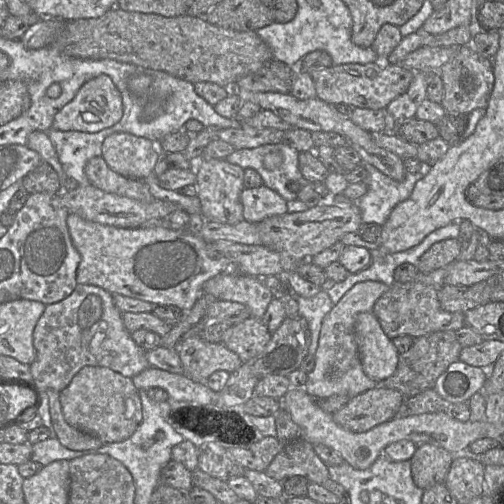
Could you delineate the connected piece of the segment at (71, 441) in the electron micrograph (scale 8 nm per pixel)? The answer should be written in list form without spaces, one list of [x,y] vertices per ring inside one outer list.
[[[54,389],[46,390],[49,398],[50,418],[59,442],[73,451],[98,449],[104,443],[97,437],[84,433],[71,426],[64,418],[60,393]]]

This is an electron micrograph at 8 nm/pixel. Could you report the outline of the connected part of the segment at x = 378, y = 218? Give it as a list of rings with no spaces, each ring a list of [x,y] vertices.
[[[363,163],[367,170],[367,192],[358,199],[363,223],[383,225],[392,210],[400,202],[410,197],[416,182],[422,179],[431,166],[422,163],[422,168],[417,173],[406,172],[402,181],[383,174],[371,164]]]

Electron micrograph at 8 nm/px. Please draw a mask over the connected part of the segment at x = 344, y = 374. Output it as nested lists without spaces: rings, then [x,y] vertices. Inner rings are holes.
[[[364,281],[355,284],[323,318],[315,367],[308,373],[306,392],[315,399],[325,399],[334,395],[350,398],[378,386],[369,378],[362,367],[355,336],[357,315],[373,312],[376,301],[389,290],[389,286],[379,281]]]

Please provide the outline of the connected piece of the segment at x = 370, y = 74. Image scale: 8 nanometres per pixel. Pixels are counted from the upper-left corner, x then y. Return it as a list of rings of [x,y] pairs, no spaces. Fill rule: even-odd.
[[[381,60],[367,64],[332,65],[308,70],[308,73],[313,79],[316,97],[322,101],[332,105],[344,103],[354,108],[374,110],[386,109],[392,100],[407,91],[413,79],[413,71],[410,69]]]

